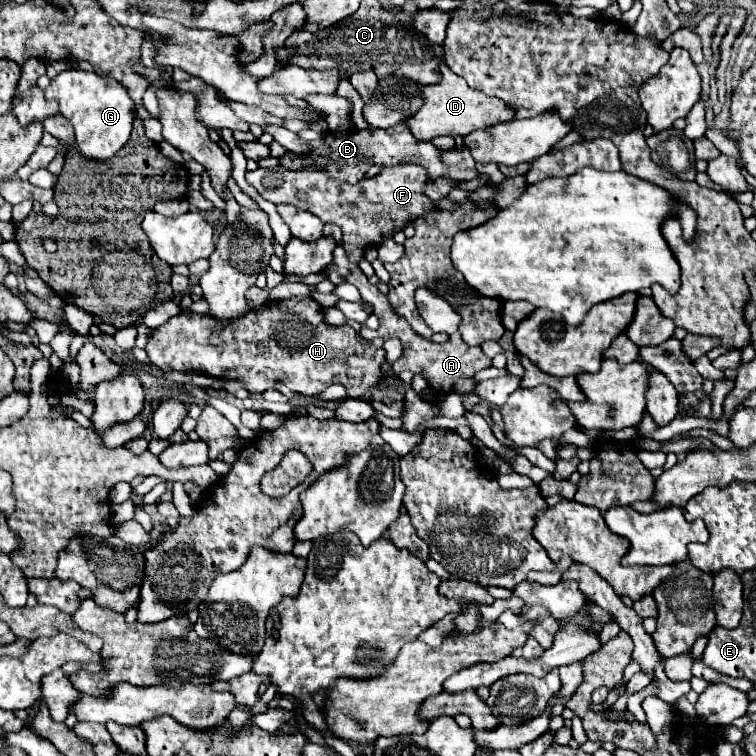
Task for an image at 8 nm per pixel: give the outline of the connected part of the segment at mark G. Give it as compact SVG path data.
M66 69L44 89L44 97L60 103L60 115L72 123L76 145L86 159L108 161L128 143L134 121L134 101L114 79L86 73L82 69Z

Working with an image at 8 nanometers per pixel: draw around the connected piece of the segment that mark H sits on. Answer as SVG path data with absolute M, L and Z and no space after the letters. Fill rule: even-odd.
M292 297L284 301L270 301L256 311L248 311L236 323L226 325L222 331L216 329L216 323L208 315L198 313L180 313L170 317L164 325L156 327L148 337L146 353L150 363L162 371L202 371L220 379L240 379L250 393L262 393L274 387L274 381L284 381L292 391L300 395L320 395L332 383L342 383L348 389L350 397L362 397L372 385L382 379L380 365L384 359L384 349L362 345L356 339L356 331L350 325L330 327L322 321L320 305L312 297ZM308 313L316 313L316 325L308 321Z

